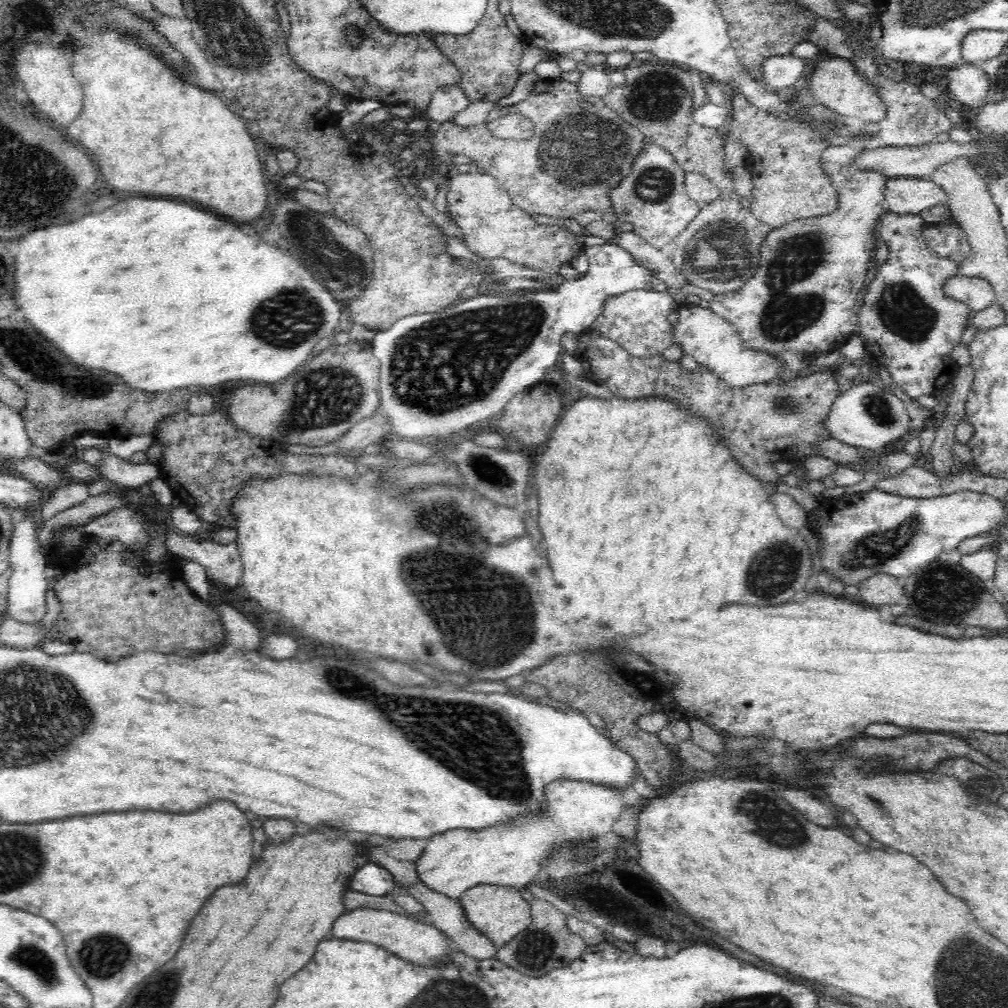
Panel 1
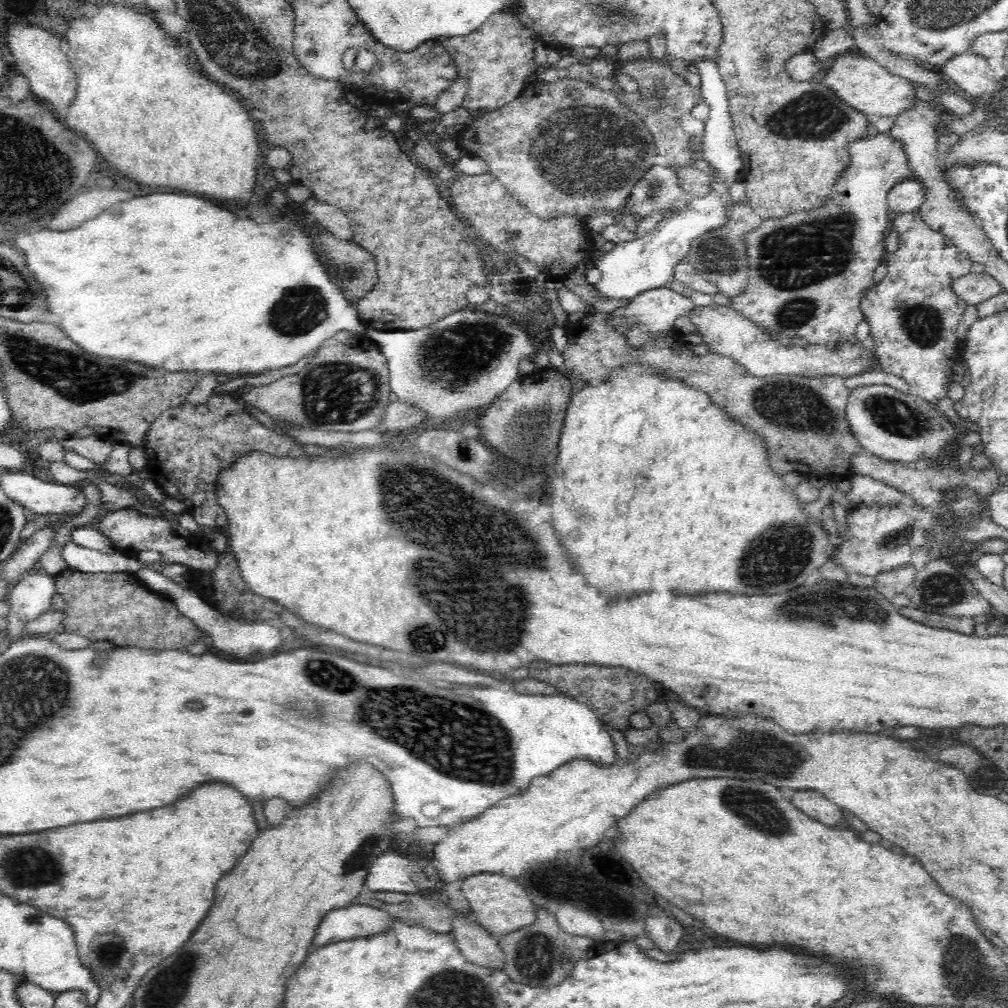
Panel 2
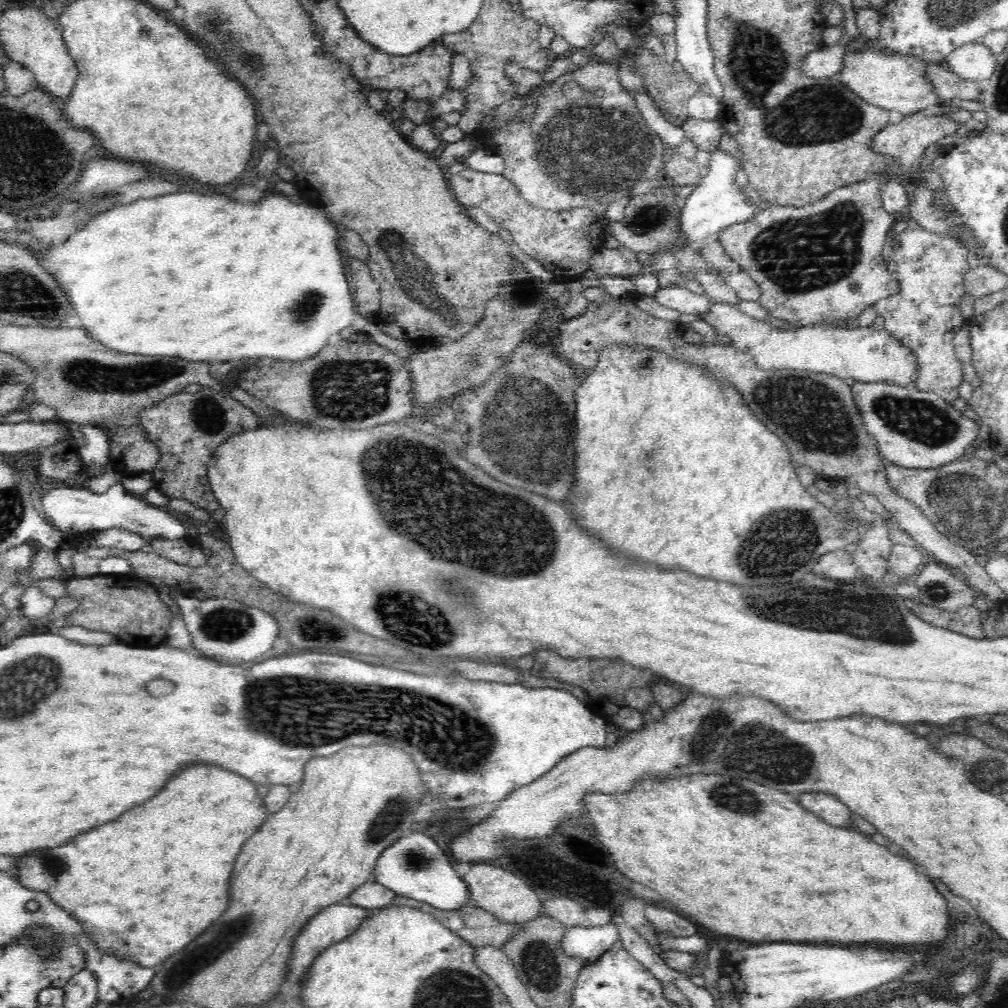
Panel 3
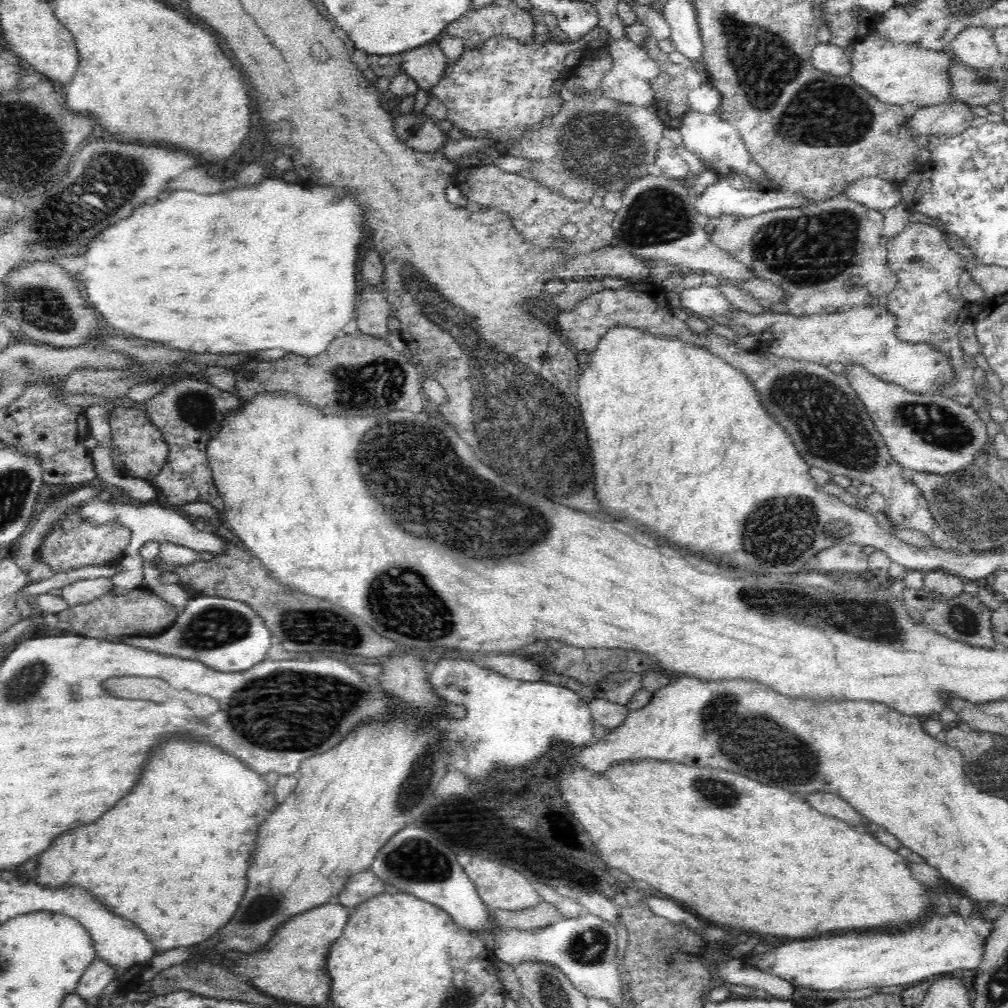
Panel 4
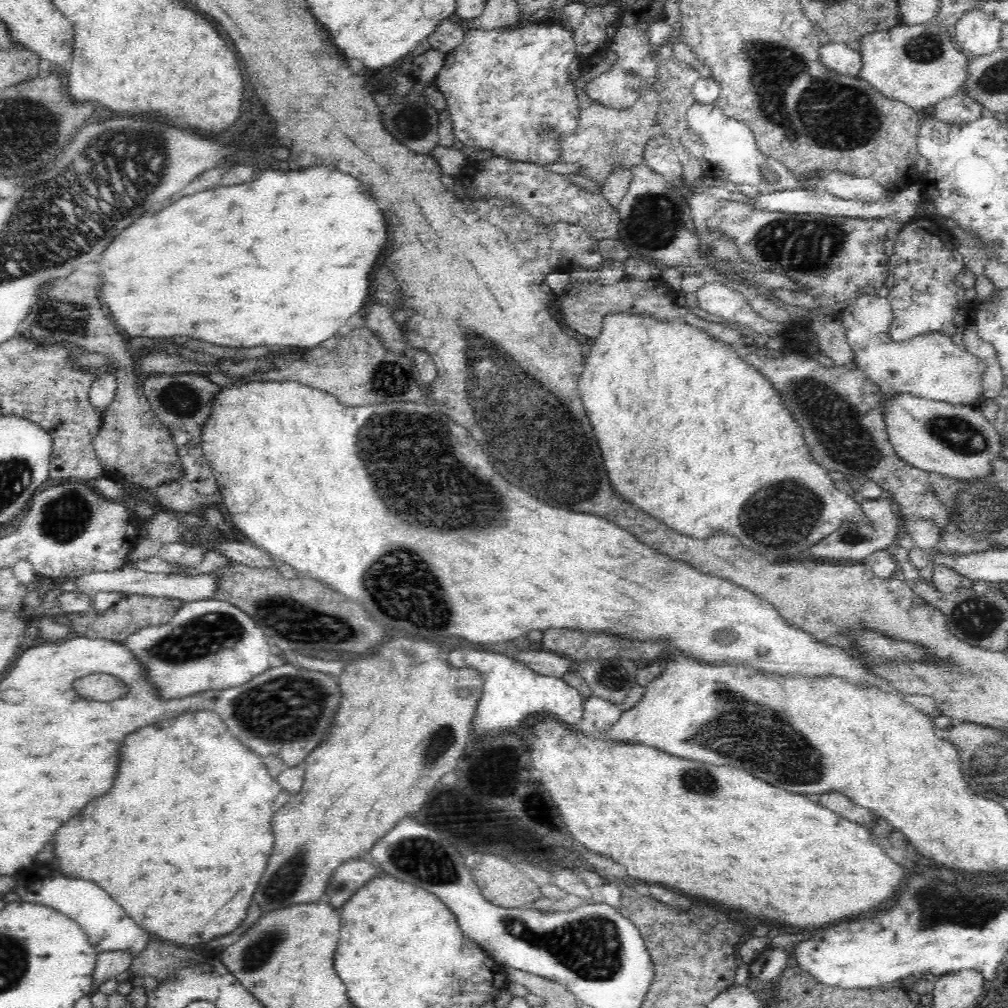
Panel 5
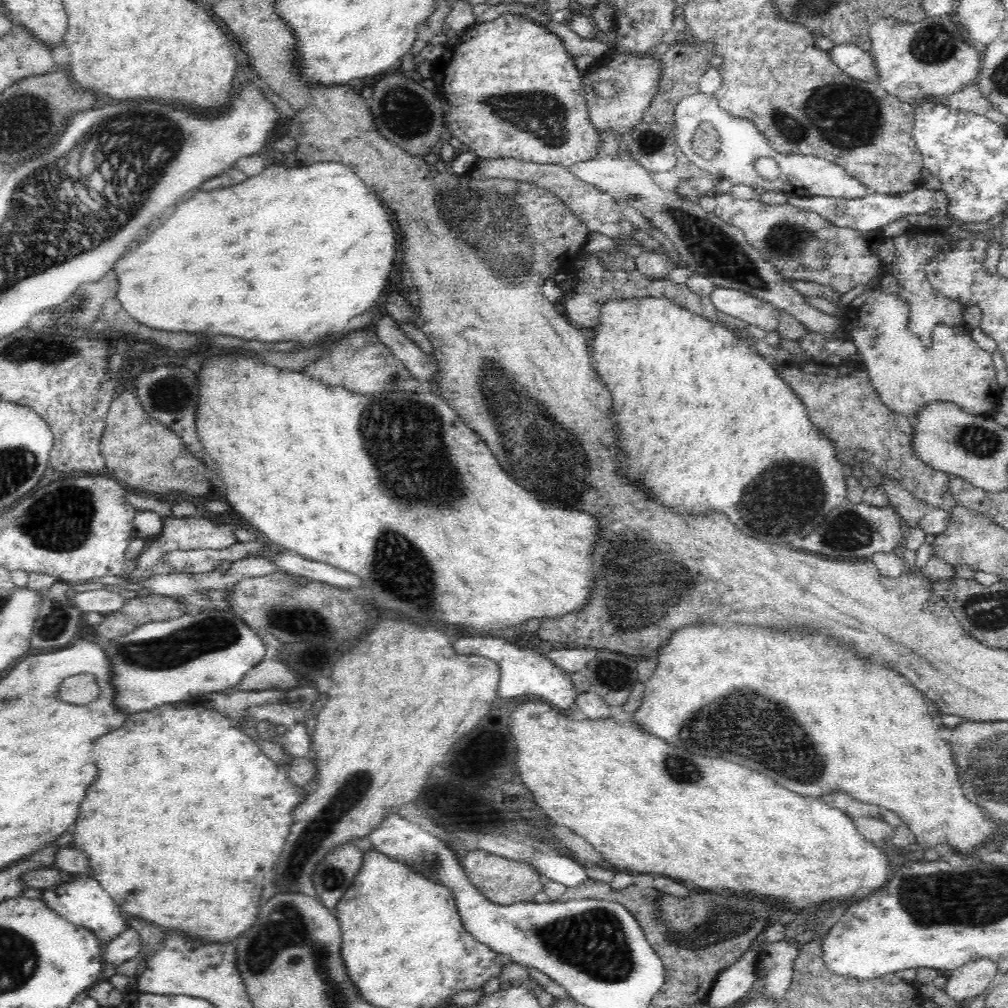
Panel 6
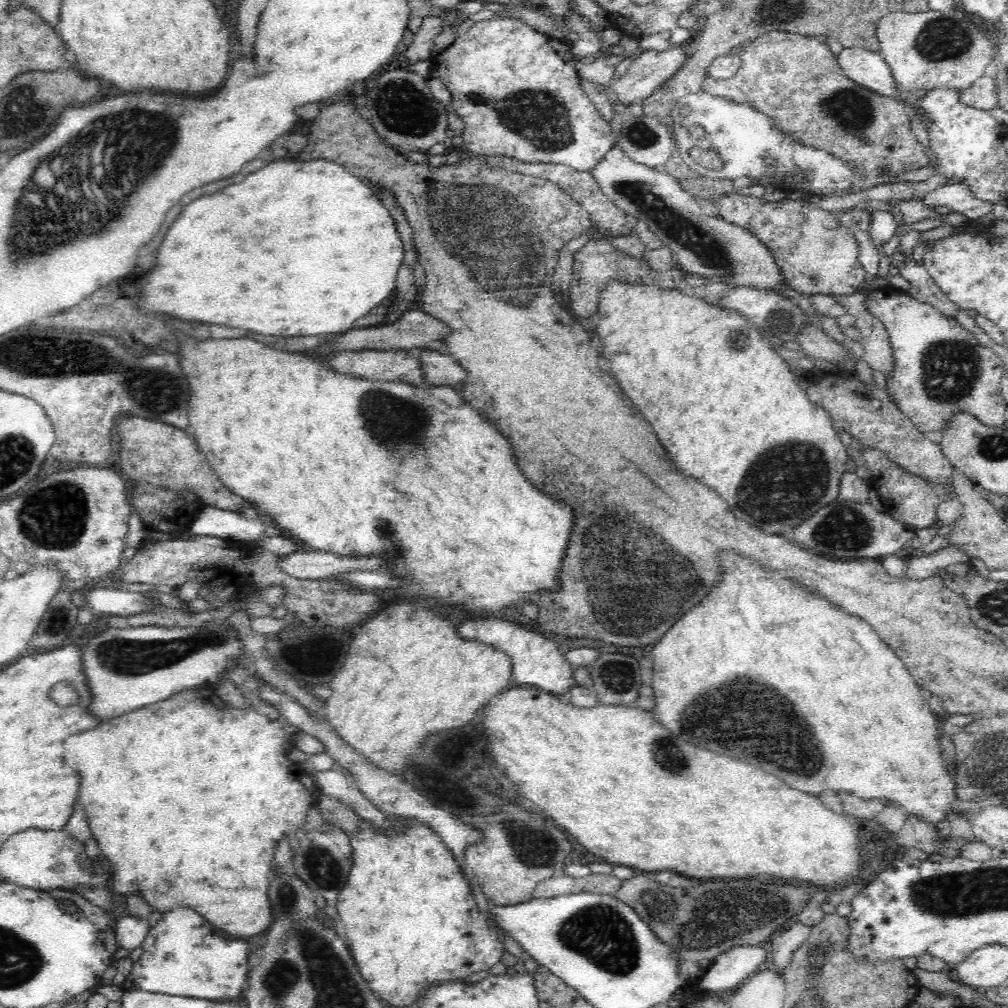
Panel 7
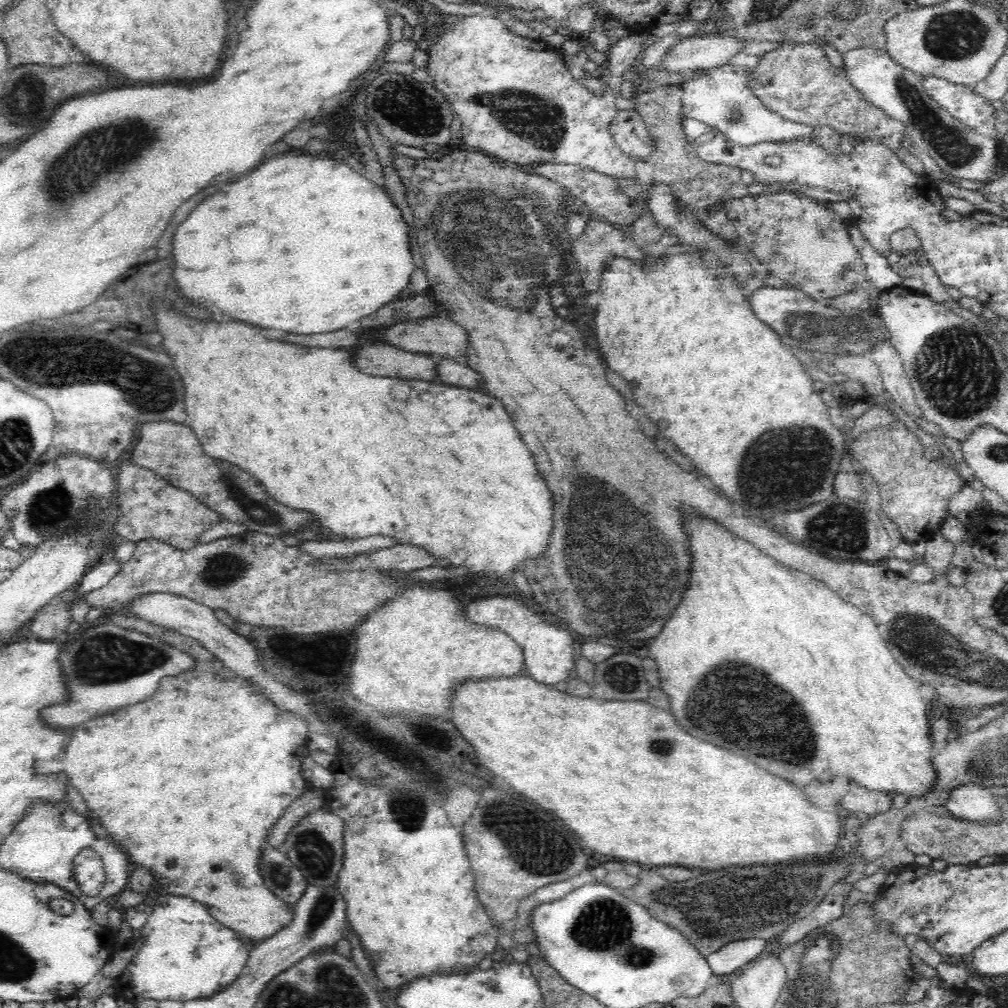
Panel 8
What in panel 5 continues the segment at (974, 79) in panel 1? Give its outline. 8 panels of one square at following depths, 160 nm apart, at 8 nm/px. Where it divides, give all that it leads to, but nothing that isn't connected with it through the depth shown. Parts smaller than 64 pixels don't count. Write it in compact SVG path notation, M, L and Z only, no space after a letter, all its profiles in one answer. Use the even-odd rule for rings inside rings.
M972 9L956 21L952 34L960 50L973 58L1000 47L1002 24L996 15Z

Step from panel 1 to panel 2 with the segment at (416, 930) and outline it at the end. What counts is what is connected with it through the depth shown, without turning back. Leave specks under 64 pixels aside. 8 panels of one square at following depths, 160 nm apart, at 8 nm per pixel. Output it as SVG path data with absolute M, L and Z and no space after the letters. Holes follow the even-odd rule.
M367 904L338 907L322 918L312 938L312 946L322 948L334 942L371 935L387 929L392 921L393 917L383 909Z

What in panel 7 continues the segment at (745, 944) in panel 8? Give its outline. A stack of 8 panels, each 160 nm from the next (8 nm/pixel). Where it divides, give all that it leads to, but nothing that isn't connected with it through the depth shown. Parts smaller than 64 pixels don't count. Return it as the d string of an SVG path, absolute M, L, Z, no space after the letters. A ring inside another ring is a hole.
M736 945L721 952L713 958L708 970L705 970L699 982L699 990L720 994L740 984L748 978L760 965L765 964L766 950L761 945Z

